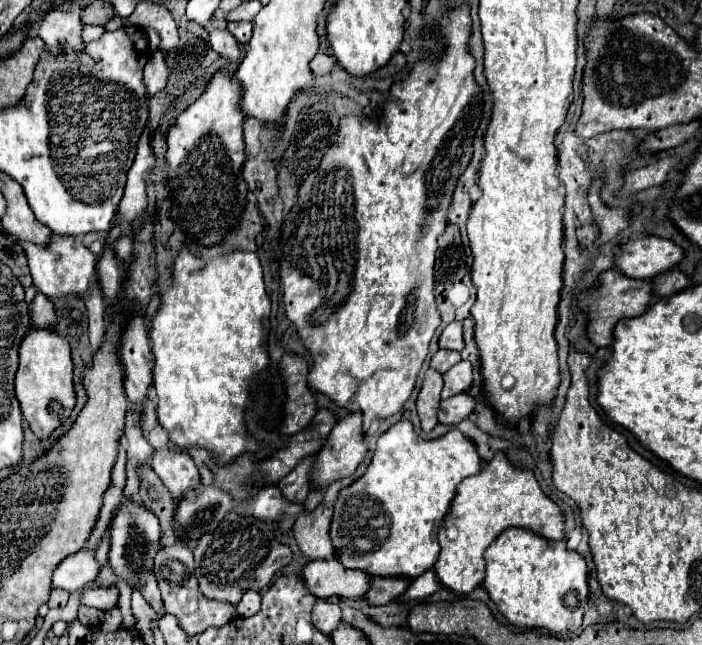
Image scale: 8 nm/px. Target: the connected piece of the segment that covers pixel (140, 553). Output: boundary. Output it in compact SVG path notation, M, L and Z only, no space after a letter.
M123 497L121 505L115 509L115 515L109 527L109 535L111 535L109 567L133 591L139 589L139 585L145 585L147 577L153 575L153 559L163 549L159 519L145 505L137 503L131 497Z

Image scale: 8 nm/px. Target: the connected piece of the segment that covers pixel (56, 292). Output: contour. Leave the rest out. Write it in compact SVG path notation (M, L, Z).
M53 237L49 247L37 247L33 243L25 243L19 241L27 253L29 259L29 269L31 269L31 277L33 277L33 285L45 293L47 297L81 297L87 293L91 281L95 279L95 265L97 265L97 257L83 247L81 237L75 239L63 239L63 237Z

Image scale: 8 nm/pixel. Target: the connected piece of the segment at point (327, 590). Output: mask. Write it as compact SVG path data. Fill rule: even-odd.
M315 559L303 567L303 581L313 595L319 595L319 599L335 595L361 599L371 589L371 579L373 577L365 571L343 567L339 559Z

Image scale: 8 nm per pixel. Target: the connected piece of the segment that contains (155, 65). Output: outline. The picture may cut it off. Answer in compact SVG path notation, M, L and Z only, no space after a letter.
M159 51L151 53L147 65L145 65L145 87L147 87L147 93L149 95L155 95L157 91L161 91L167 83L167 65L165 65L165 59Z

